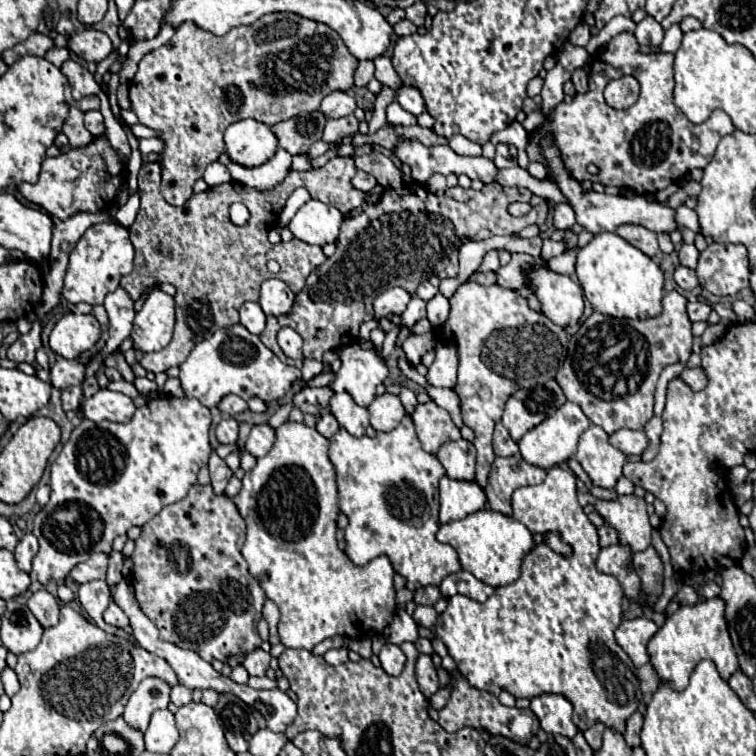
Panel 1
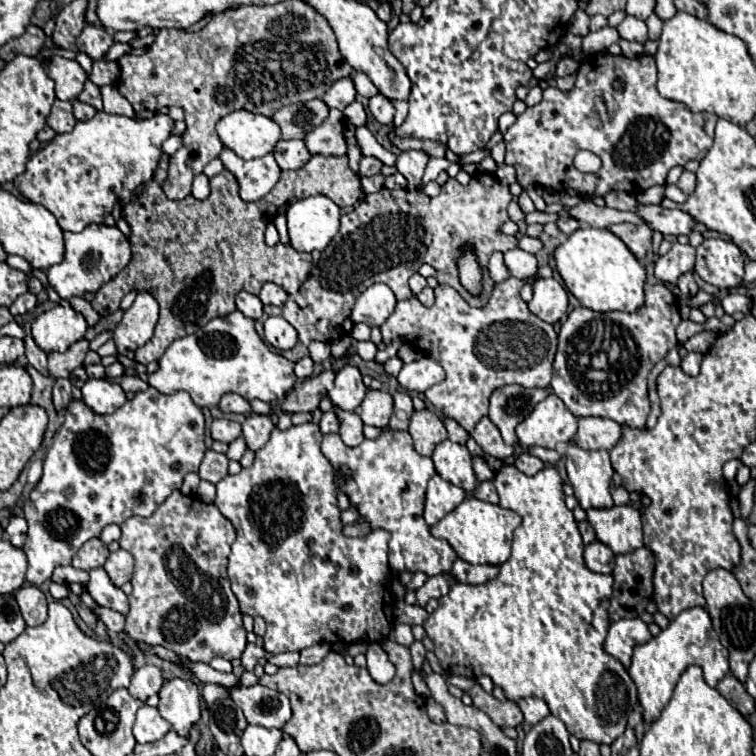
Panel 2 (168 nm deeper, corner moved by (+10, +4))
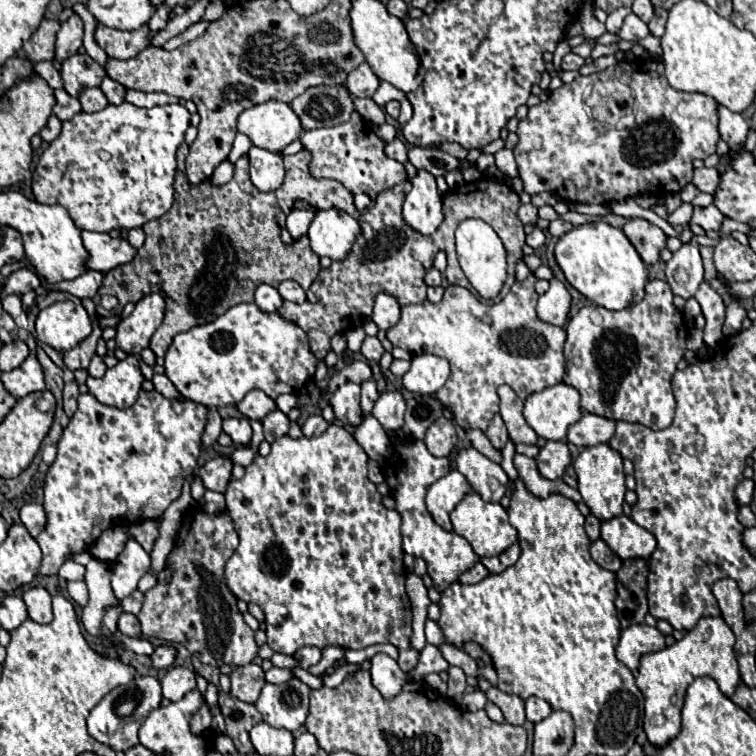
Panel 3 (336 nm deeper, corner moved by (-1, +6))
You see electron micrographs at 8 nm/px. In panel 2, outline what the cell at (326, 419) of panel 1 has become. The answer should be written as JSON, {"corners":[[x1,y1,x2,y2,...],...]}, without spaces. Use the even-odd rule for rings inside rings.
{"corners":[[323,413,319,427,323,433,337,433,339,431,339,417,335,413]]}

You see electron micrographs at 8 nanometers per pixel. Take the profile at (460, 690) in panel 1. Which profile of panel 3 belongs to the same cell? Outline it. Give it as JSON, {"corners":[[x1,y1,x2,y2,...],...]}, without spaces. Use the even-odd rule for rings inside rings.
{"corners":[[490,687,486,691,486,697,488,697,488,701,492,701,494,705,498,705,502,709,502,713,510,725,524,725,524,721,526,721,524,699,520,699,518,695,504,693,496,687]]}

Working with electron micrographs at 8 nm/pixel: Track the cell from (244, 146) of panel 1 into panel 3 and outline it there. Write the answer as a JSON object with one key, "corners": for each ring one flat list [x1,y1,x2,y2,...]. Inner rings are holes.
{"corners":[[268,101,240,113,238,131,256,147,280,153,286,145,300,137,302,127,298,115,288,103]]}

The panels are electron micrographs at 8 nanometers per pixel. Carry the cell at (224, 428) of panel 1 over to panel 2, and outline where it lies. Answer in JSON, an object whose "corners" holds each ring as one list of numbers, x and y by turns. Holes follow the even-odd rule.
{"corners":[[215,419,211,423,211,437,223,443,231,443,241,435,241,425,229,419]]}

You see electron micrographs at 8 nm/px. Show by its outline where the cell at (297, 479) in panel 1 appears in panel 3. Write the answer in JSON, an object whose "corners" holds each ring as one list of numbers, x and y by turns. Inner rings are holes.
{"corners":[[330,423,328,429,318,437,300,437,292,439,290,435,284,435,272,443,268,457,256,457,252,465,246,467,246,475,242,479,232,479,226,487,226,511,232,515,236,523,236,531,240,537,240,545,236,547,234,555,226,563,226,579,228,587,234,591,238,599,244,599,248,603,256,603,264,615,266,615,266,635,268,645,274,653,282,655,294,655,298,649,314,645,314,647,328,647,328,645,340,645,348,649,364,649,376,643,392,643,398,647,400,657,398,665,404,671,410,671,418,663,418,653,408,649,408,639,412,635,412,611,410,611,410,599,406,595,406,569,404,569,404,551,402,551,402,535,400,535,400,515,392,509,386,509,382,505,382,495,376,491,376,485,368,481,368,455,364,449,356,443,352,433,344,429,342,425]]}

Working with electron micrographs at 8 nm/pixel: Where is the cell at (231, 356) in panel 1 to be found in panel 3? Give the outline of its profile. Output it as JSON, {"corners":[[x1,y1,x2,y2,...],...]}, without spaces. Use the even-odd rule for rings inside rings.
{"corners":[[254,303,228,309,212,323,194,327,174,337,166,353,166,377,184,399,206,407,236,405,248,391,260,389,276,399,282,393,298,393,316,371,308,337,278,313,264,313]]}

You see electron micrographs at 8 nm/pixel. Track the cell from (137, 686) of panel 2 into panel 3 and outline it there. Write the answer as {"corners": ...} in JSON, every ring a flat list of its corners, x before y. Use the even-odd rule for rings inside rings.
{"corners":[[158,645,156,651,152,653,152,667,158,671,166,671,172,667,172,663,174,663,174,649]]}

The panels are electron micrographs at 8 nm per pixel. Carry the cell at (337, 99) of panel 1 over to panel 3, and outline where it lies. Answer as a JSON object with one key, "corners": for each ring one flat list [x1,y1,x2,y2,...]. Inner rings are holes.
{"corners":[[362,63,360,67,352,69,346,79,346,89,352,97,372,97,378,85,380,85,380,79,372,75,372,69,368,67,368,63]]}

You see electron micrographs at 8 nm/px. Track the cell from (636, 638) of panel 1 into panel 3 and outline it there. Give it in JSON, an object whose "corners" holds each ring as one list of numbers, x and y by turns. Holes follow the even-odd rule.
{"corners":[[646,623,630,625,622,629,620,643,616,647,616,659,636,671,640,655,660,651,660,647,664,647,664,635,656,627,650,627]]}

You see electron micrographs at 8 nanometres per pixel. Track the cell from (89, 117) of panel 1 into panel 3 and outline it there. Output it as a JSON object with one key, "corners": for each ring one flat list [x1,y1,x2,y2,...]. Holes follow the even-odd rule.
{"corners":[[92,87,92,89,84,91,78,99,80,99,80,103,82,103,82,111,86,111,86,113,102,111,102,109,108,105,104,93,102,93,98,87]]}

